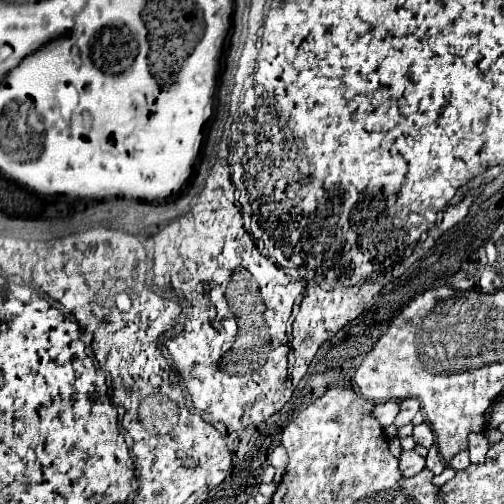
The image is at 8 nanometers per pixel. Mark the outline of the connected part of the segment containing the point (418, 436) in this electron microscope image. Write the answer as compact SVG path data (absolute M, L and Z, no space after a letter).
M427 423L415 425L415 429L413 429L413 439L415 439L417 445L423 445L423 447L427 447L427 449L435 443L435 435L433 435L433 431L429 429Z

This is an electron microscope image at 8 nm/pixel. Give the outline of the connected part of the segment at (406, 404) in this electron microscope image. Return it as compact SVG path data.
M405 399L405 401L401 401L401 411L395 417L395 425L403 427L403 425L411 423L411 419L417 415L419 409L421 409L421 405L417 403L417 399Z

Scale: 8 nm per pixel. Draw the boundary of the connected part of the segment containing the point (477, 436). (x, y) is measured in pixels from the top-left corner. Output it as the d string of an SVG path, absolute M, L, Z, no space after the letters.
M471 433L469 435L469 453L471 453L471 463L485 463L485 453L489 449L487 437L483 433Z

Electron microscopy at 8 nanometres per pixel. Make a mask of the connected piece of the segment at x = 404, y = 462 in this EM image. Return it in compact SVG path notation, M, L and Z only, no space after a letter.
M405 451L399 459L399 469L403 471L405 477L415 477L417 473L421 473L425 467L425 459L415 453L415 451Z

